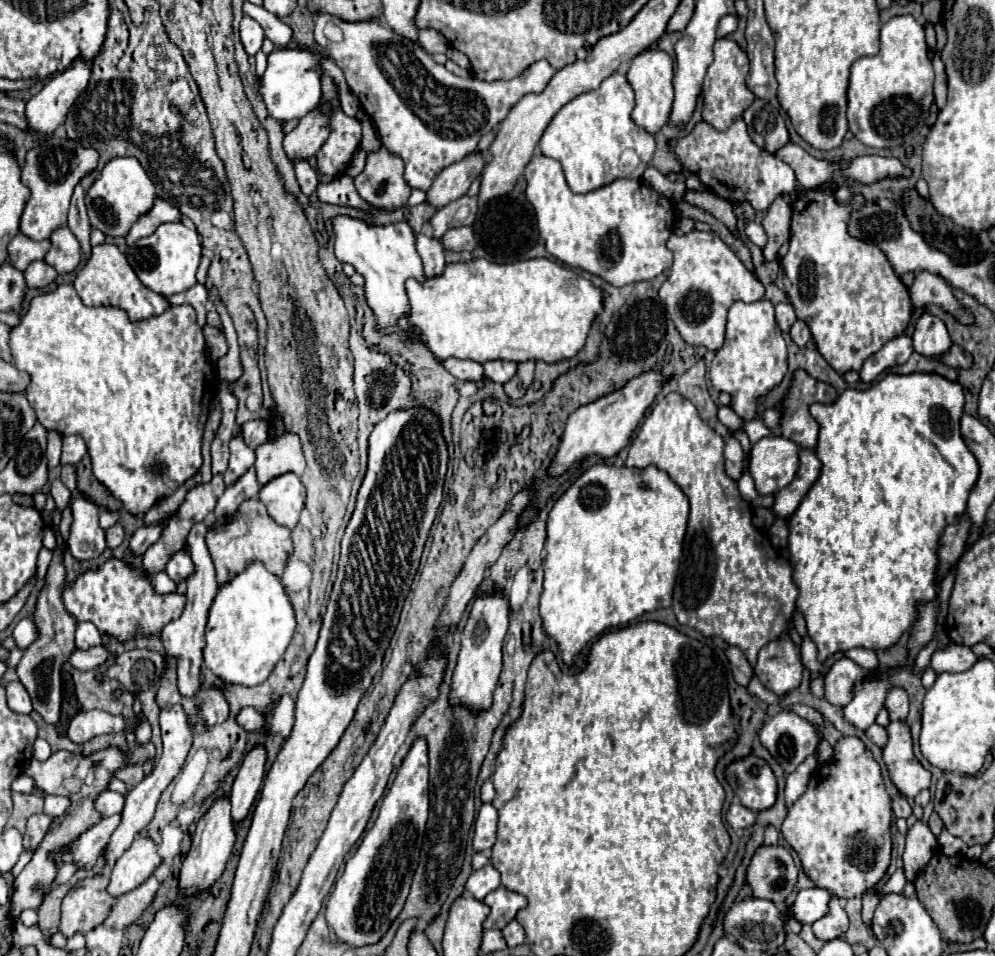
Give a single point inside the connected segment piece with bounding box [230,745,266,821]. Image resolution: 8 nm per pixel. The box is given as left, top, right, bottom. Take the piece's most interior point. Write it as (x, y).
(246, 785)

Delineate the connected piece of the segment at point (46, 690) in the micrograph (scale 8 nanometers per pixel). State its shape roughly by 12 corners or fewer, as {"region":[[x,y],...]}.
{"region":[[54,549],[36,603],[40,637],[16,667],[34,709],[60,717],[60,667],[76,649],[62,605],[62,551]]}

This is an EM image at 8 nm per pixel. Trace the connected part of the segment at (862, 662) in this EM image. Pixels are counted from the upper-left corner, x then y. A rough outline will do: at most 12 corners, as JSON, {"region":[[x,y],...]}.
{"region":[[856,647],[848,655],[864,669],[878,665],[878,655],[872,649]]}

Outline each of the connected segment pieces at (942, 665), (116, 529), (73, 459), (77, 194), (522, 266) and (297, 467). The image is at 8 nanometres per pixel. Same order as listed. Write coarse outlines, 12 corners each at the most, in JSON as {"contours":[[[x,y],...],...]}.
{"contours":[[[948,643],[930,659],[936,673],[966,671],[978,657],[966,645]],[[124,527],[106,529],[108,547],[118,547],[124,541]],[[80,435],[64,437],[62,465],[78,463],[86,455]],[[76,185],[68,211],[68,227],[90,255],[90,223],[84,189]],[[550,259],[408,279],[440,359],[574,357],[602,291]],[[296,433],[256,449],[260,485],[288,471],[302,475],[304,451]]]}

